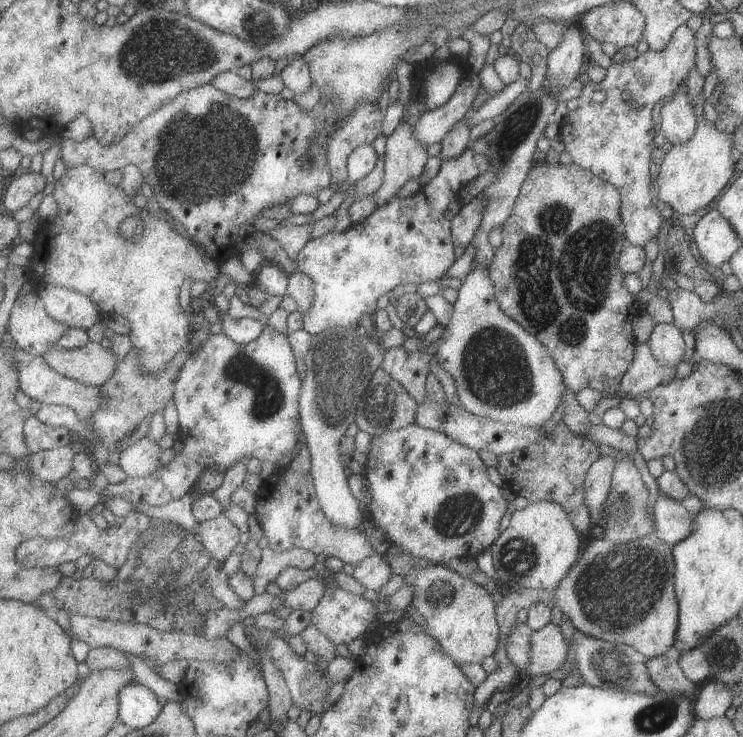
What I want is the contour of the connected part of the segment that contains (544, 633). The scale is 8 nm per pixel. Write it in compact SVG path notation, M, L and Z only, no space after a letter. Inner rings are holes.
M552 622L539 630L531 631L530 663L525 670L521 670L522 678L542 674L547 676L549 672L563 668L567 658L567 648L561 630Z

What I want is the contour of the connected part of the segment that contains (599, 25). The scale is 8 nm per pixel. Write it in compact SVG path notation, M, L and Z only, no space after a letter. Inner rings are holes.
M609 1L594 6L575 19L584 37L611 42L617 48L633 46L642 39L645 19L629 1Z

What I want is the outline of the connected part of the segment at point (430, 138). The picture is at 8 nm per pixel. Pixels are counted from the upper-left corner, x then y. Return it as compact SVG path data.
M474 73L467 74L458 86L457 92L450 101L438 109L427 111L415 121L416 135L427 146L433 142L442 142L450 130L472 110L471 102L481 85L481 79Z

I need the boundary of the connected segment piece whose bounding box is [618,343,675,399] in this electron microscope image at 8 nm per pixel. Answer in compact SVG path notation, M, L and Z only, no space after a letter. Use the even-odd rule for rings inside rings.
M635 343L632 361L621 377L618 391L639 399L657 385L671 381L674 375L674 367L662 367L656 362L648 343Z

